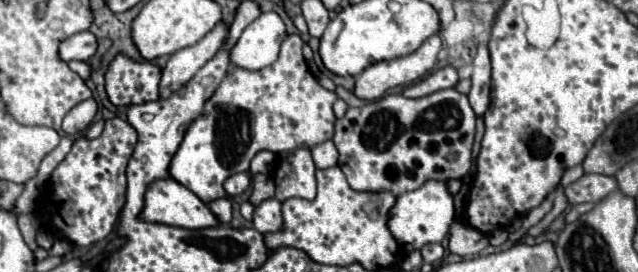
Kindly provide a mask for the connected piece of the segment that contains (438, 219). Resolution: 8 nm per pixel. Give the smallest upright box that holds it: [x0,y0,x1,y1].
[389,180,455,252]

